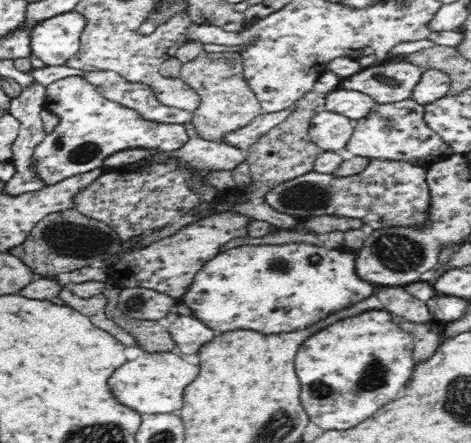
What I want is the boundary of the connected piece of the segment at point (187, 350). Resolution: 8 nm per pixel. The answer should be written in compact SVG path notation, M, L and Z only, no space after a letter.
M168 313L166 318L171 321L167 330L184 354L197 354L200 348L217 335L215 331L194 316Z

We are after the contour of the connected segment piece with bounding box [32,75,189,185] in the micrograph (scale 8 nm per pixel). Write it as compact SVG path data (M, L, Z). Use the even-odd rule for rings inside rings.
M68 76L49 84L45 90L43 108L52 111L60 119L58 126L50 134L44 136L44 140L34 148L34 154L32 154L34 166L32 170L38 173L38 177L46 185L53 185L71 176L100 168L103 166L104 160L126 148L145 148L170 153L182 148L189 141L185 125L156 123L142 119L142 115L134 109L114 103L102 96L102 93L98 92L98 89L83 76Z

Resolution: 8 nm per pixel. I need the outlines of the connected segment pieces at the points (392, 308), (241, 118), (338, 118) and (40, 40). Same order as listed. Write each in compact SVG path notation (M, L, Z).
M377 286L375 295L395 319L416 324L435 321L427 303L412 296L404 287Z
M207 48L200 52L194 60L183 63L179 79L189 84L199 95L200 104L193 110L191 120L196 132L204 139L212 142L222 138L246 124L254 117L262 114L262 105L253 93L243 75L243 58L239 52L225 49L213 52Z
M322 110L313 116L309 135L323 151L338 152L347 146L356 122L342 114Z
M75 10L42 20L29 32L31 54L45 66L64 66L78 52L84 28L86 19Z

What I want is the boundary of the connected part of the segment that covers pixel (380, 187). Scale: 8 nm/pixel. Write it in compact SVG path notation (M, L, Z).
M374 159L362 172L345 177L335 176L334 173L307 172L277 184L262 200L274 210L297 219L335 214L362 220L368 231L386 227L421 229L426 226L430 208L430 189L426 176L426 169L406 161Z

